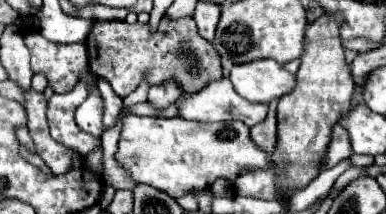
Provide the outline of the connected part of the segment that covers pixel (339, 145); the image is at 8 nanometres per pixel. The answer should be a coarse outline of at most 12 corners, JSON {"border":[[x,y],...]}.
{"border":[[332,128],[322,170],[352,154],[344,128]]}

